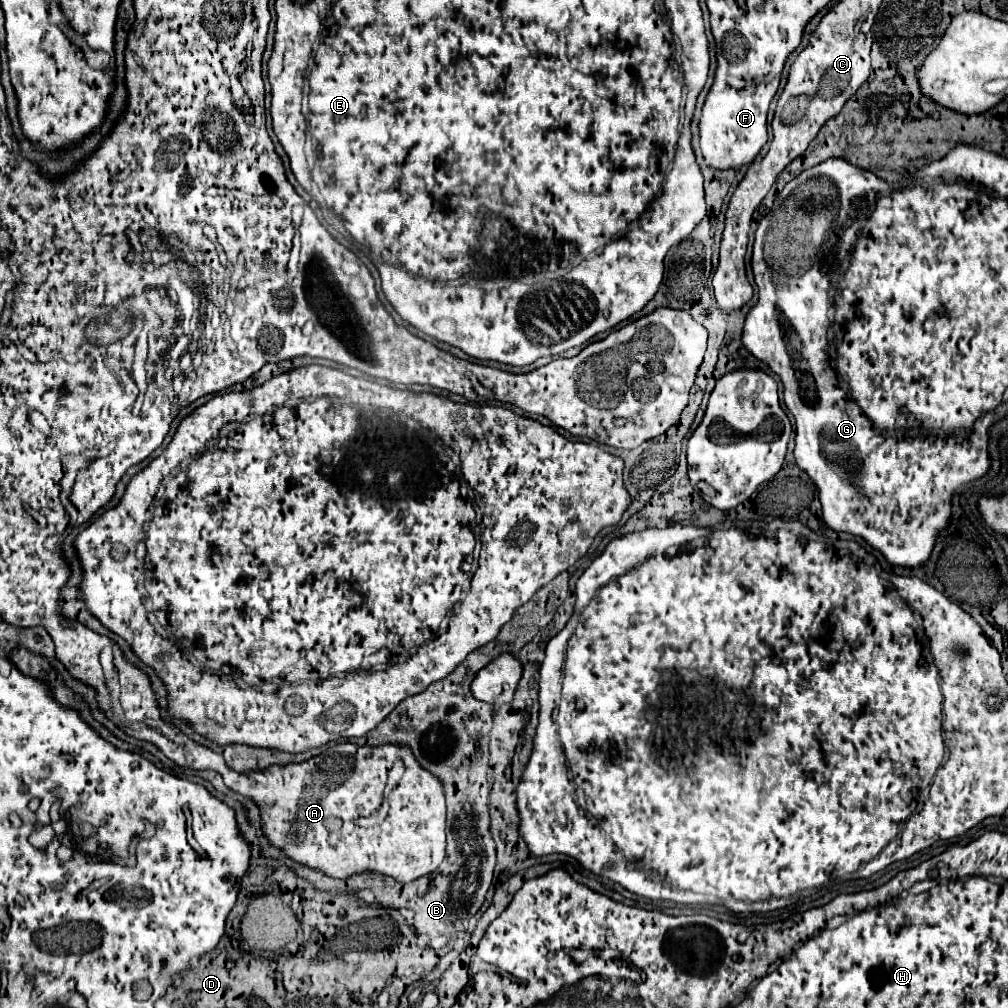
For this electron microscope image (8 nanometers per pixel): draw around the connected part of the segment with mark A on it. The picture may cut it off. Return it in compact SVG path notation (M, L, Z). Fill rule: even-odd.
M141 728L137 738L155 744L169 760L183 768L213 768L221 772L225 786L233 792L239 792L261 808L261 828L265 838L271 846L285 850L285 856L297 864L307 868L319 870L329 878L345 880L361 872L375 872L389 876L397 882L411 882L429 872L433 872L445 858L445 794L435 776L431 772L419 768L417 760L407 752L407 748L397 744L385 744L377 748L369 746L355 746L355 744L339 744L335 750L329 750L321 756L315 756L301 764L287 764L287 766L271 766L259 772L235 772L227 768L221 754L213 752L211 748L199 746L187 736L181 736L179 742L169 740L157 728ZM395 760L403 760L405 772L397 788L389 794L389 810L387 816L377 820L373 814L381 808L383 790L387 782L387 772L391 770Z

